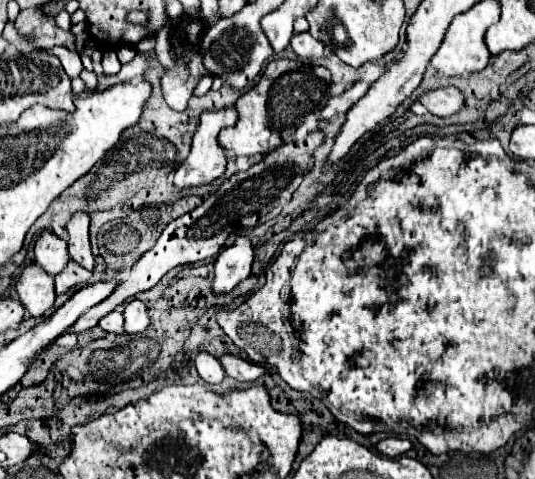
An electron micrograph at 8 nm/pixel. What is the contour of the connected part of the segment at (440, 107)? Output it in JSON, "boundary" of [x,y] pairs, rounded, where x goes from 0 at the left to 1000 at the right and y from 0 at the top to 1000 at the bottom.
{"boundary":[[[828,182],[813,190],[798,190],[783,203],[783,211],[817,244],[843,244],[869,223],[865,190],[850,182]]]}

